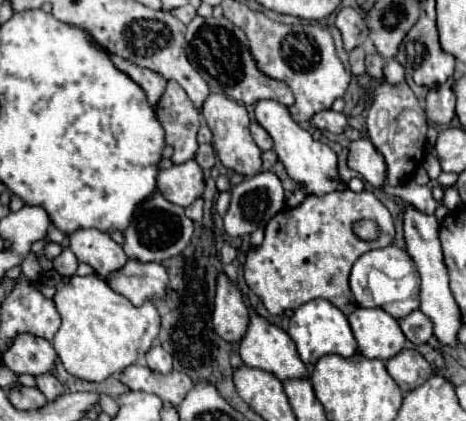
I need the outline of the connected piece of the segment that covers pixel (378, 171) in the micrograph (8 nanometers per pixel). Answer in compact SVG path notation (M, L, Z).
M357 139L349 147L349 169L357 171L375 189L387 185L387 163L369 139Z

